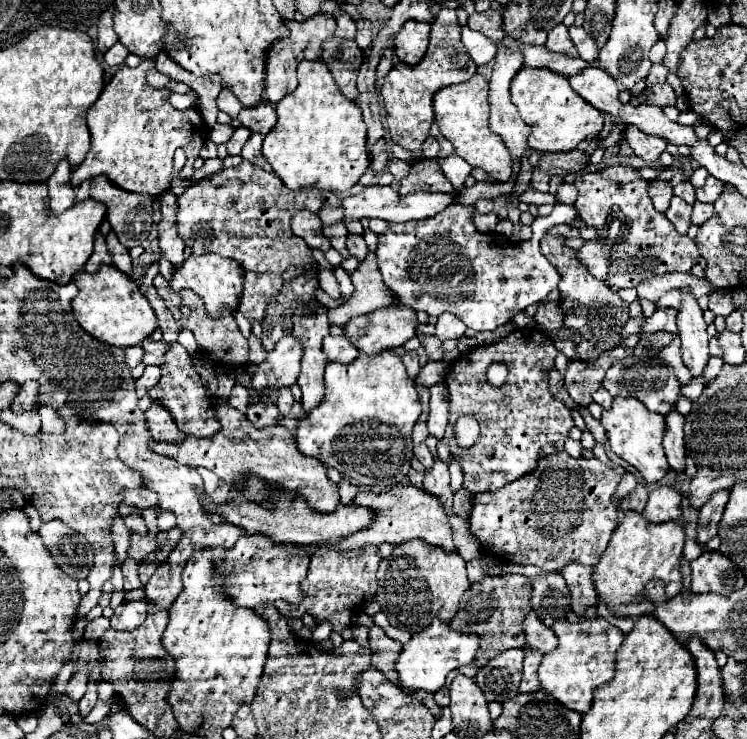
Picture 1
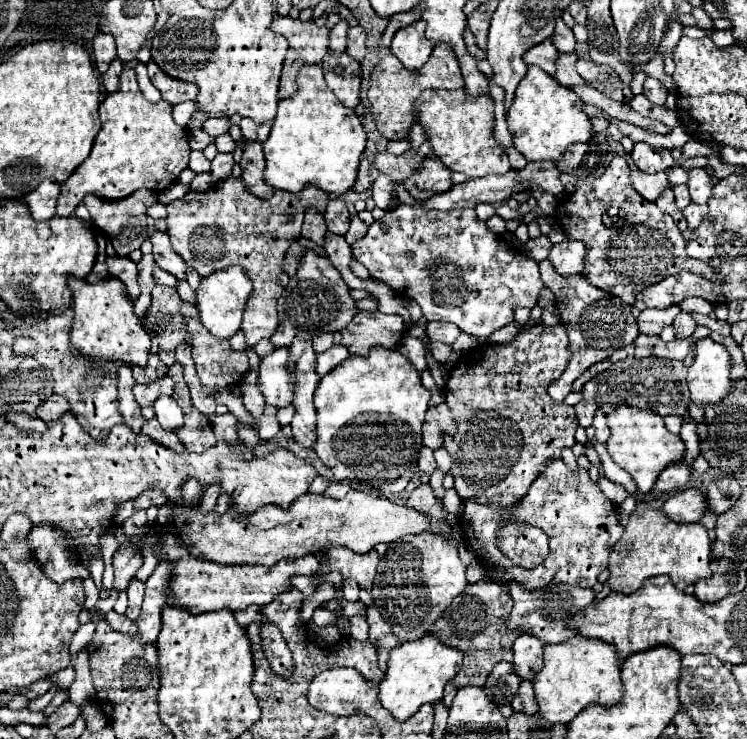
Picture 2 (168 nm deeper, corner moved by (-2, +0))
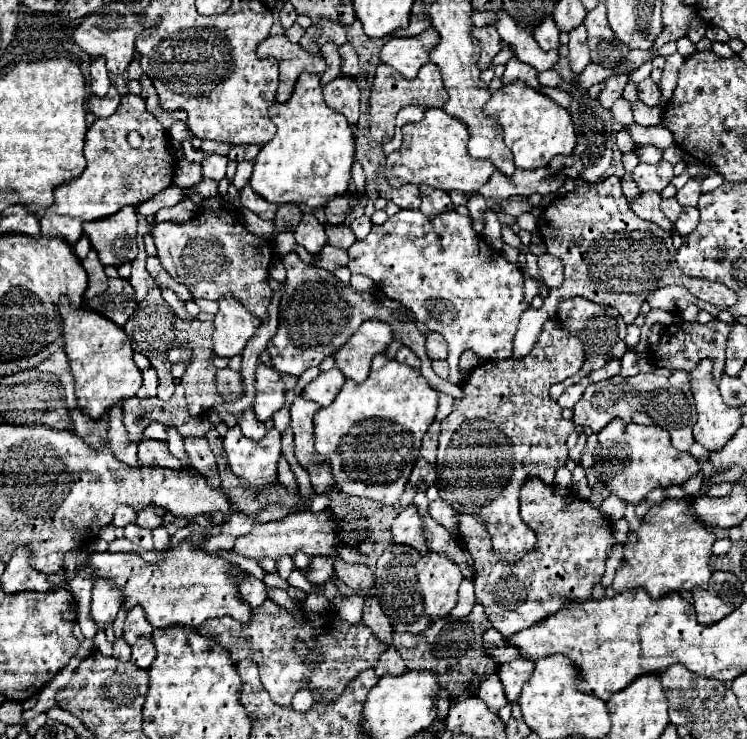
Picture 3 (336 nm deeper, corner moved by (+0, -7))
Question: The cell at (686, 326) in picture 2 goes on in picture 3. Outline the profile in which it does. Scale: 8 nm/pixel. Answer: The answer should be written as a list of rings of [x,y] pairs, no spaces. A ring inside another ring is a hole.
[[[711,319],[707,325],[699,325],[699,323],[675,323],[669,325],[663,335],[659,345],[653,351],[655,357],[655,365],[657,367],[667,367],[667,369],[681,369],[681,371],[693,371],[699,361],[703,359],[713,359],[713,379],[715,383],[719,383],[721,375],[723,375],[723,367],[725,367],[725,343],[727,343],[727,335],[729,335],[731,327],[719,319]]]

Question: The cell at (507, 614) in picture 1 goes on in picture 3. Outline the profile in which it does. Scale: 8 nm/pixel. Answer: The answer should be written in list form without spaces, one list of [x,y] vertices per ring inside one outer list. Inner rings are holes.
[[[475,605],[465,619],[445,617],[445,619],[433,621],[423,633],[417,633],[417,635],[393,631],[393,647],[399,651],[409,671],[411,669],[433,671],[439,677],[439,685],[449,693],[455,693],[457,689],[465,689],[469,691],[469,695],[473,695],[477,685],[497,671],[491,657],[489,655],[483,657],[481,635],[483,635],[483,629],[489,629],[489,627],[491,623],[483,607]]]

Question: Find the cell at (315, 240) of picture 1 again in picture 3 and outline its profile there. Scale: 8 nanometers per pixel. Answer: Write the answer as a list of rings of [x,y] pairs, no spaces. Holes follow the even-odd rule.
[[[303,215],[297,229],[295,229],[295,241],[297,245],[303,245],[311,255],[319,253],[323,245],[327,243],[327,235],[323,225],[315,219],[315,215]]]

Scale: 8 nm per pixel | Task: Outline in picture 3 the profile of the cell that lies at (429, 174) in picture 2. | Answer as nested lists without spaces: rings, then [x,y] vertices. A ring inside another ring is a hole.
[[[421,185],[419,191],[421,191],[421,207],[419,209],[425,217],[439,217],[439,215],[455,209],[455,205],[449,199],[449,193],[443,193],[439,189],[431,189],[427,185]]]

